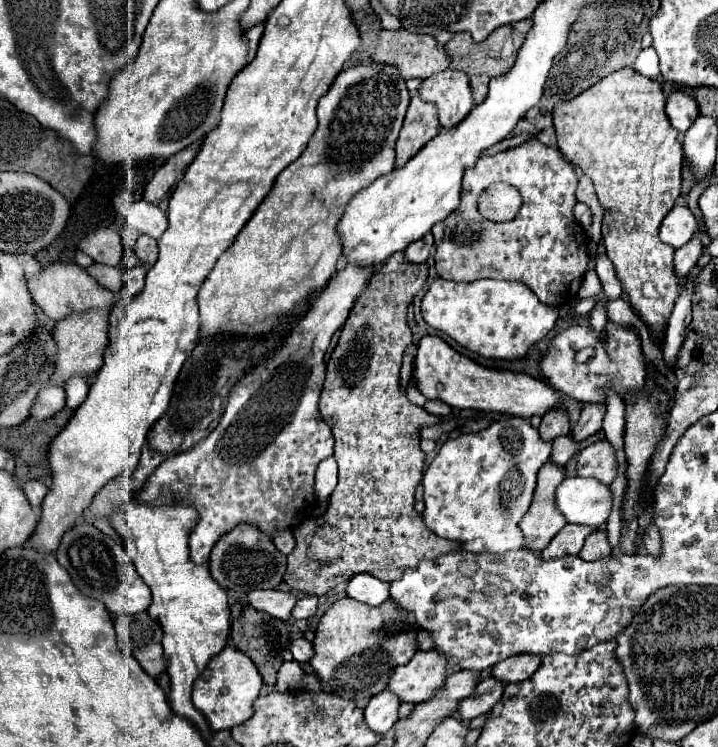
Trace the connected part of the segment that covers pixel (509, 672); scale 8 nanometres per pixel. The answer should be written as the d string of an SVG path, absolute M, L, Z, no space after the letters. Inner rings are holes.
M517 655L507 657L505 661L493 667L493 675L505 683L519 683L529 679L541 665L541 655Z

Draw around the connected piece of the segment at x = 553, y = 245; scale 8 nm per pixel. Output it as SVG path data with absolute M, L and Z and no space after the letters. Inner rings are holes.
M535 137L513 149L481 157L481 161L465 173L461 205L431 229L435 235L435 269L439 277L461 283L485 277L513 279L527 285L543 305L571 305L577 299L589 263L587 243L579 239L583 227L573 215L577 203L575 189L575 167L557 147L547 147ZM497 181L513 185L523 197L523 205L515 219L505 223L489 221L481 217L477 209L479 195ZM561 285L565 285L565 293L561 293Z

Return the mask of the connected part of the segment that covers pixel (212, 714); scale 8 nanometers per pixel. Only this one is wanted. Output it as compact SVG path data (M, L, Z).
M223 649L215 659L209 661L201 677L195 681L193 687L193 705L207 717L213 731L233 729L235 725L245 723L253 715L253 703L259 697L263 687L261 675L257 667L245 653L237 653L237 649Z

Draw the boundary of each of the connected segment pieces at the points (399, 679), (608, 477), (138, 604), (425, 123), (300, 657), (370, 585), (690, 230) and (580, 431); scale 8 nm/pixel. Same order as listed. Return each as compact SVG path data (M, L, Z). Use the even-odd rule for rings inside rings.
M417 651L415 657L393 671L389 679L389 691L393 691L401 701L423 703L429 701L439 689L445 687L447 681L447 661L443 653Z
M599 439L579 453L577 475L579 477L595 477L601 483L613 483L617 477L617 455L615 447L607 439Z
M83 521L71 527L63 539L61 545L55 551L55 557L61 567L65 567L73 579L73 583L79 587L81 593L87 597L99 599L111 613L115 615L135 615L149 607L151 603L151 591L141 581L141 577L135 571L135 565L129 561L129 555L125 553L125 547L115 543L111 537L103 535L95 525Z
M419 95L411 97L409 113L405 117L401 135L397 139L395 167L405 165L409 161L409 157L413 157L413 153L417 153L417 149L421 149L421 145L425 145L425 141L433 139L433 133L437 133L439 127L441 125L439 125L437 105L423 101Z
M305 637L293 639L291 645L289 645L289 649L291 649L291 653L293 653L293 659L299 661L299 663L311 661L311 657L313 657L313 653L315 653L315 651L313 651L313 643L307 641Z
M359 573L349 581L347 595L369 605L381 605L389 597L389 583L383 583L369 573Z
M675 205L661 225L661 241L679 249L697 233L697 219L687 205Z
M585 403L581 409L581 419L573 427L573 441L583 441L601 431L601 423L605 417L605 405L601 403Z

